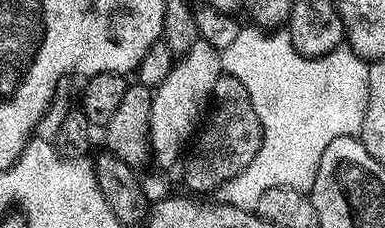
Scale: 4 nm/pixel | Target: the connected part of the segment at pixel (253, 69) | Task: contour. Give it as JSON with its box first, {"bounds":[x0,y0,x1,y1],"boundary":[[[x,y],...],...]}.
{"bounds":[222,26,368,180],"boundary":[[[255,26],[241,27],[238,38],[222,49],[222,68],[246,86],[260,119],[264,137],[258,154],[239,172],[240,180],[310,180],[318,170],[322,150],[339,136],[359,137],[368,101],[368,64],[351,48],[341,46],[325,56],[303,56],[294,50],[287,30],[264,31]]]}

